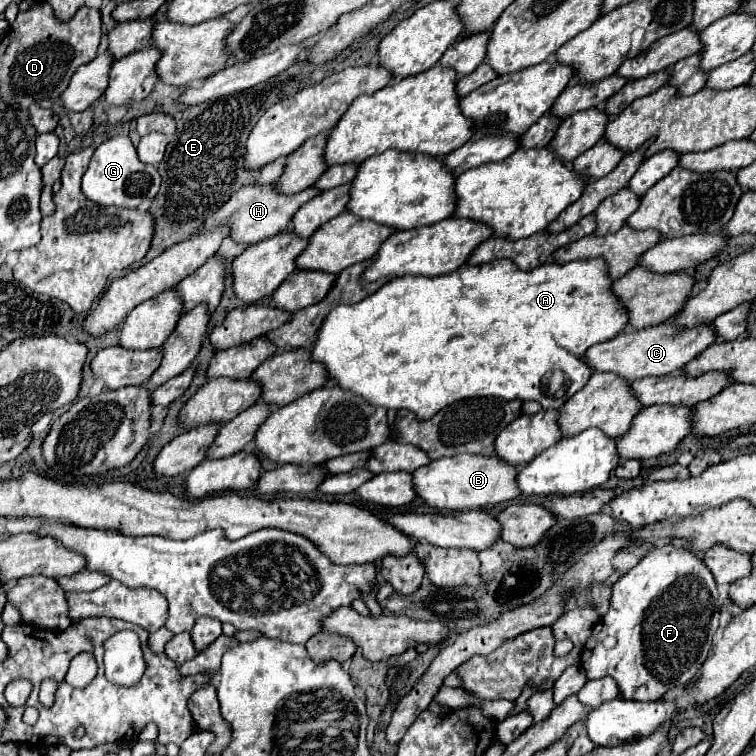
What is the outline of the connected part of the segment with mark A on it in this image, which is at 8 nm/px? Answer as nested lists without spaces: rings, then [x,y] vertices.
[[[495,260],[489,264],[459,268],[451,274],[441,274],[435,278],[425,276],[407,276],[385,282],[375,294],[359,304],[339,304],[329,312],[325,322],[317,332],[317,340],[311,348],[311,362],[321,362],[327,370],[329,382],[367,400],[371,406],[383,406],[387,410],[409,410],[417,420],[433,418],[441,408],[465,400],[465,398],[483,398],[495,396],[503,400],[537,400],[545,410],[559,410],[591,376],[591,370],[583,362],[583,354],[589,346],[605,342],[617,336],[627,326],[627,314],[621,308],[619,300],[611,294],[611,280],[607,278],[607,266],[603,260],[575,260],[567,264],[543,264],[529,272],[519,270],[511,260]]]

